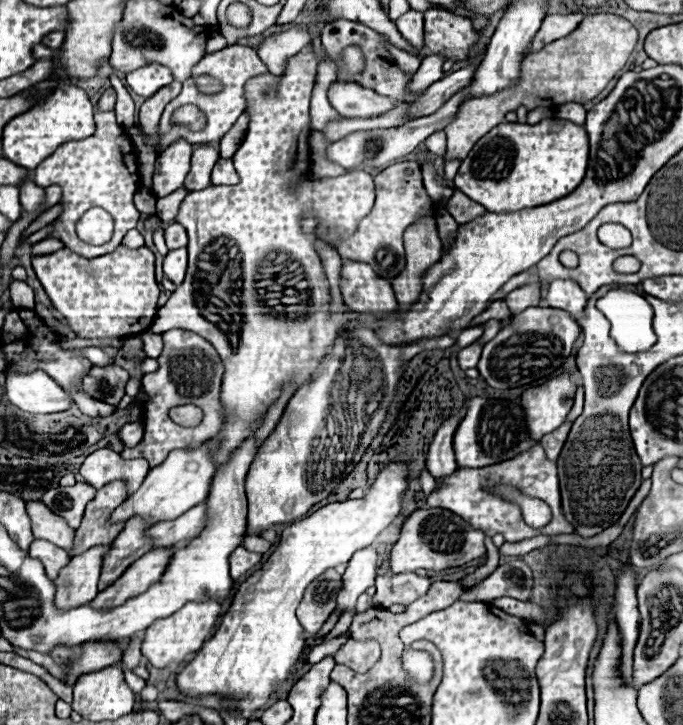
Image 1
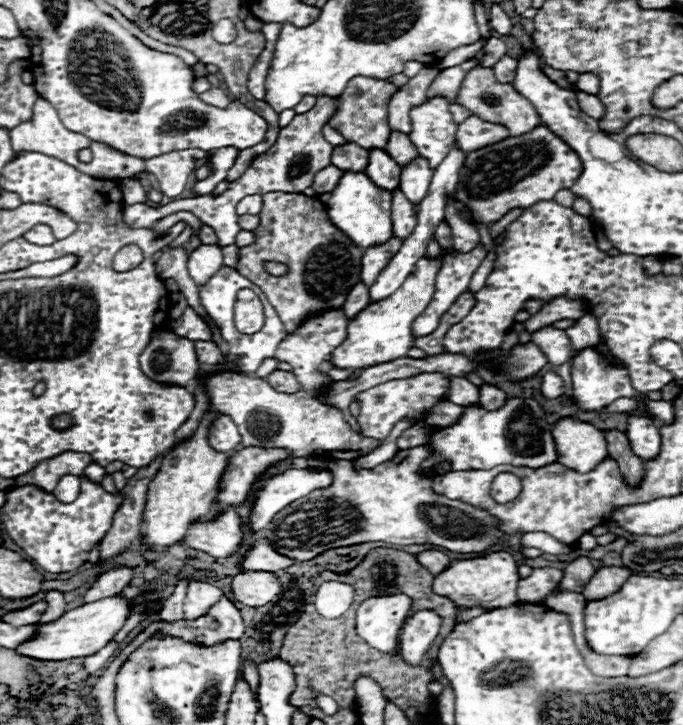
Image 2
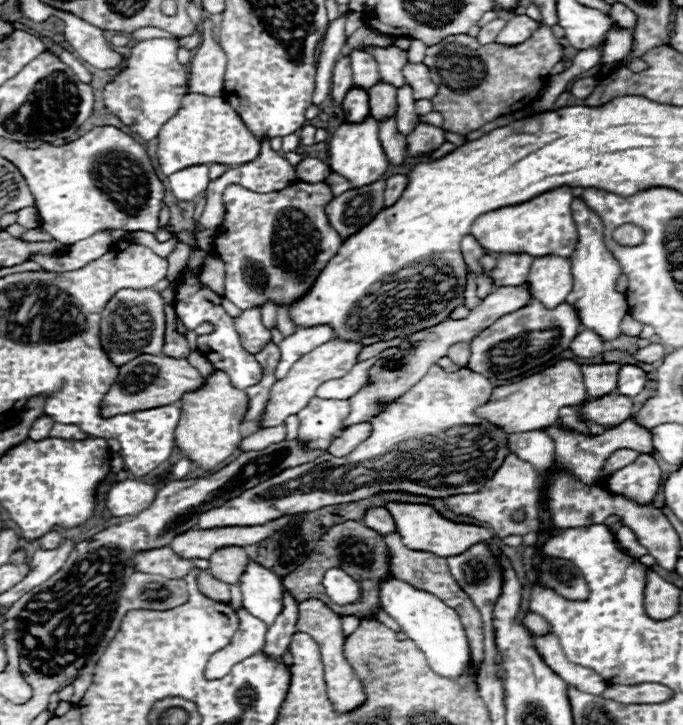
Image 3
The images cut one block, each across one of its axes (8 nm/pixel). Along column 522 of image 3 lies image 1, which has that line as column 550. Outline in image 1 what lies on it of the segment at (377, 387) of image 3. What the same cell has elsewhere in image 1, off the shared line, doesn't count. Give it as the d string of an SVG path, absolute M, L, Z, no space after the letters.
M554 280L548 286L544 304L550 308L562 308L570 314L576 314L586 308L588 296L574 280Z

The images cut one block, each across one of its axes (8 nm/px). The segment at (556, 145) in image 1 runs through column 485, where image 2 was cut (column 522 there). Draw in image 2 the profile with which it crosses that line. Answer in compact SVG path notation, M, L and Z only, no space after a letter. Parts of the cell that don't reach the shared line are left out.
M538 126L534 132L506 138L494 146L470 152L466 166L462 168L462 182L458 202L474 212L478 222L496 222L512 208L530 208L540 200L552 200L558 190L570 188L582 174L582 162L546 126Z

